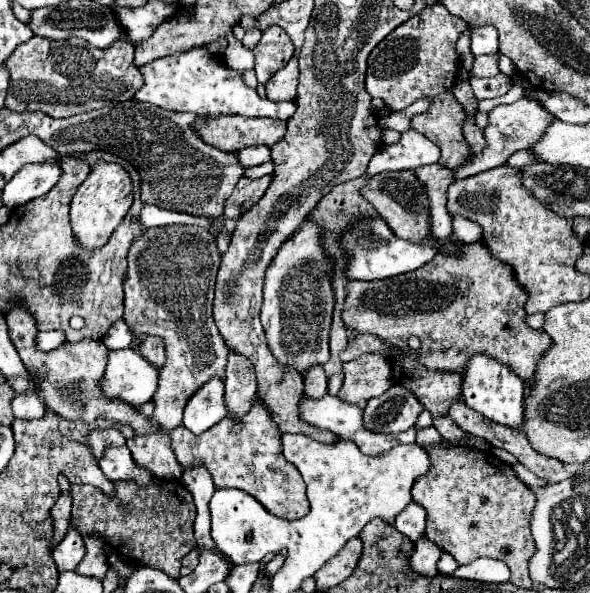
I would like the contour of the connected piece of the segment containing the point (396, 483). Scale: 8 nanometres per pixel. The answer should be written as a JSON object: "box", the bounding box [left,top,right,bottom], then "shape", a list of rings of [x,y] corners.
{"box":[209,434,431,566],"shape":[[[283,434],[281,436],[281,452],[291,462],[305,480],[307,486],[307,498],[311,504],[311,510],[305,518],[301,520],[281,520],[269,512],[249,494],[241,490],[215,490],[209,510],[211,510],[211,536],[219,550],[231,558],[235,564],[249,564],[249,562],[259,562],[269,552],[279,552],[283,548],[287,550],[307,550],[307,556],[321,556],[321,566],[333,558],[333,554],[351,538],[359,536],[361,528],[369,524],[373,518],[383,518],[389,526],[395,524],[395,516],[411,502],[411,486],[419,476],[425,476],[429,472],[431,462],[427,452],[417,446],[417,444],[407,444],[407,446],[395,446],[391,448],[385,456],[373,458],[361,454],[361,450],[347,440],[341,440],[337,444],[321,444],[315,442],[309,436],[303,434]]]}

